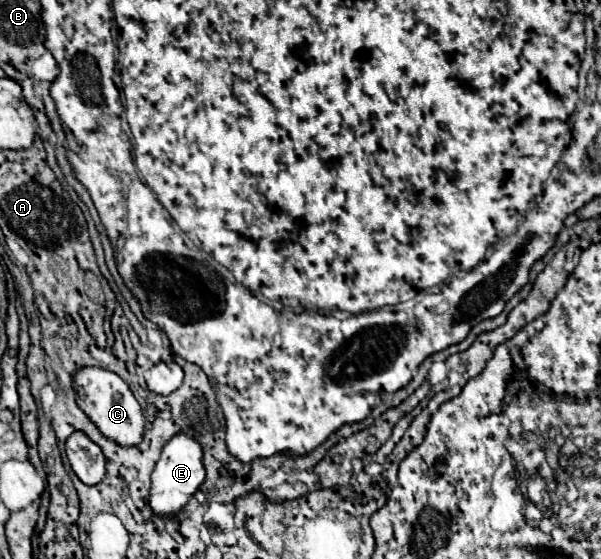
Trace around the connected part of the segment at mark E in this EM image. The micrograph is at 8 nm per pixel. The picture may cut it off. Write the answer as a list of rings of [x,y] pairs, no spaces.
[[[179,432],[165,444],[159,462],[155,464],[155,470],[151,474],[149,504],[157,514],[169,516],[187,504],[187,500],[195,494],[195,490],[203,484],[203,480],[205,480],[203,446],[195,438],[191,438],[191,434]]]

